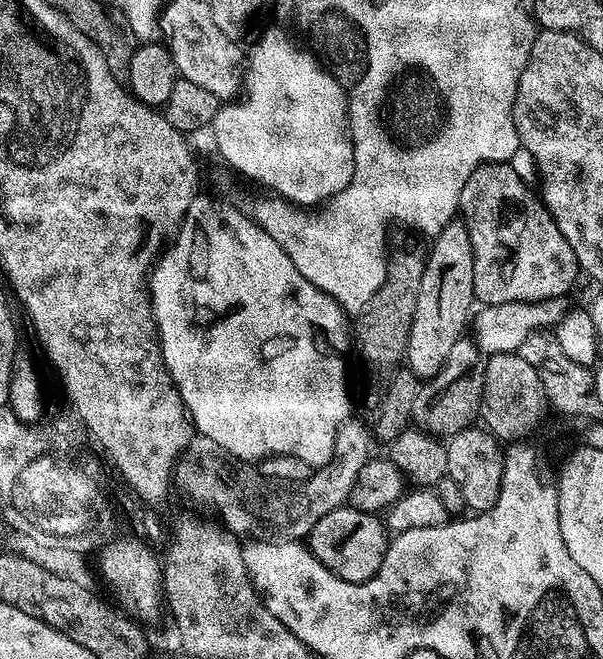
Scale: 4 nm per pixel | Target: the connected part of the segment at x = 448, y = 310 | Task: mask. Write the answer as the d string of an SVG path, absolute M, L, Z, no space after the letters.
M463 219L451 220L436 236L431 237L428 259L424 261L422 283L418 286L418 306L414 306L414 318L410 326L410 342L406 357L407 371L413 372L417 380L427 382L444 368L446 354L465 335L473 315L474 301L474 250L470 246L470 234Z

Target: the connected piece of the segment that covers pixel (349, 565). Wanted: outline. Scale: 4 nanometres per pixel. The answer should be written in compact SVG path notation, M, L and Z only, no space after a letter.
M351 506L334 509L312 527L306 537L308 549L338 578L343 580L369 580L378 574L382 558L390 543L390 533L379 515L363 512Z

